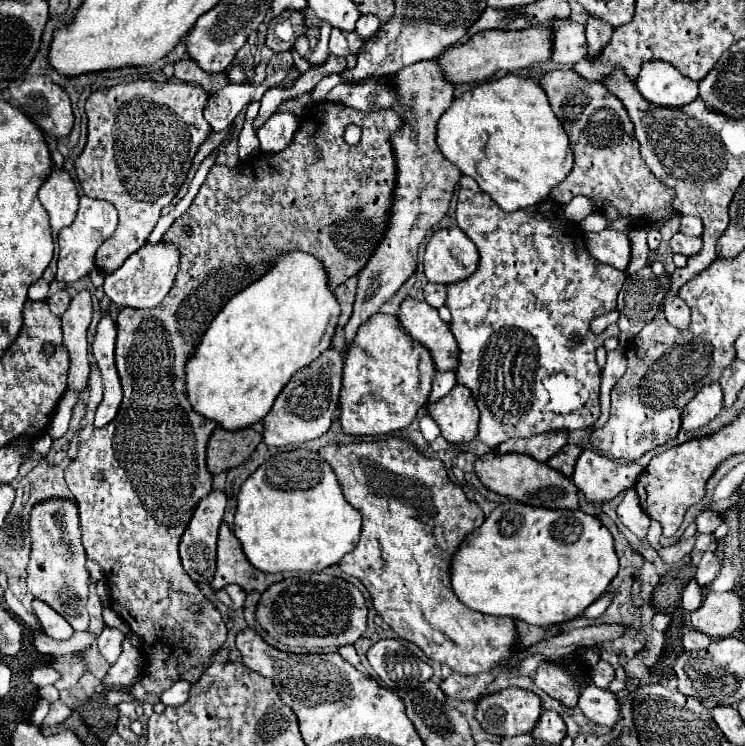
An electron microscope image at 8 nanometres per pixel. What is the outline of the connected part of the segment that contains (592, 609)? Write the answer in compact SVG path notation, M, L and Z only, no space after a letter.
M603 593L597 601L593 601L583 613L581 613L581 617L587 617L587 619L597 619L607 607L609 607L609 603L611 603L611 595L609 593Z

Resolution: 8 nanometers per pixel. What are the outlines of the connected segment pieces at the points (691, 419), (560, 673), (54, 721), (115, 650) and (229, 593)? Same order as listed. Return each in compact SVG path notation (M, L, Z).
M719 383L707 385L705 389L701 389L683 409L683 429L685 431L695 431L701 425L707 425L723 407L723 391Z
M541 661L533 681L549 697L561 701L567 707L577 707L577 697L581 693L581 687L577 679L569 673L569 669L565 669L565 665L553 661Z
M55 701L55 703L51 703L51 709L49 709L47 717L43 719L43 725L41 725L41 727L59 725L59 723L63 723L69 715L71 715L71 709L69 709L63 701Z
M105 627L105 629L101 631L101 635L97 637L97 647L99 647L101 655L103 655L109 663L115 663L117 657L121 655L123 639L125 639L125 635L123 635L119 629L113 629L113 627Z
M227 585L217 591L217 599L229 609L241 609L245 603L245 591L239 585Z

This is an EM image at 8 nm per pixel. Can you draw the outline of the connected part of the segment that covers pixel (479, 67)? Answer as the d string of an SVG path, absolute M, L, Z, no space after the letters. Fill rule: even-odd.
M543 23L523 31L481 31L473 35L467 43L449 47L435 59L435 63L441 67L447 81L457 85L457 83L487 81L497 73L497 69L505 73L521 71L537 63L549 61L549 57L551 57L551 23Z

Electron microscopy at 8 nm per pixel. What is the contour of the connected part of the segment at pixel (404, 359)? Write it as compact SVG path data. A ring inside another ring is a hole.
M375 313L363 323L355 339L347 347L347 359L343 367L343 389L339 397L339 421L347 435L385 435L411 425L417 411L427 403L433 381L433 359L417 341L405 333L395 315Z

